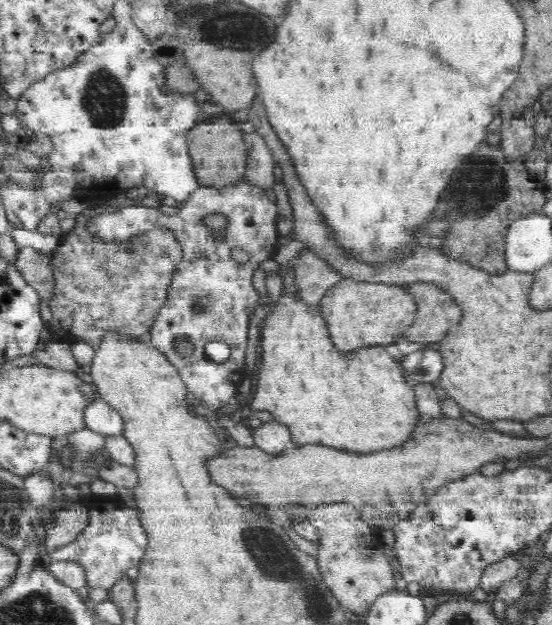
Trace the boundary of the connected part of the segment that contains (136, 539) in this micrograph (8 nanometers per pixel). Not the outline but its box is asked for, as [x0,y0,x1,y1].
[49,500,149,589]

